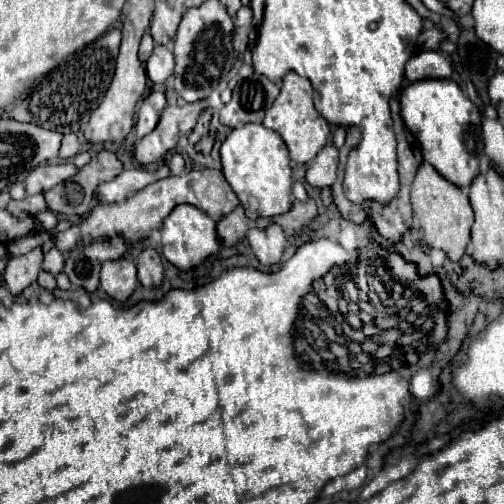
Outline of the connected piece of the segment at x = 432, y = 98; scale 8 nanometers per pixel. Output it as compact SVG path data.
M421 79L409 83L401 91L401 117L421 145L423 159L431 163L445 179L457 187L469 187L479 175L479 159L483 155L481 113L463 95L453 79Z

